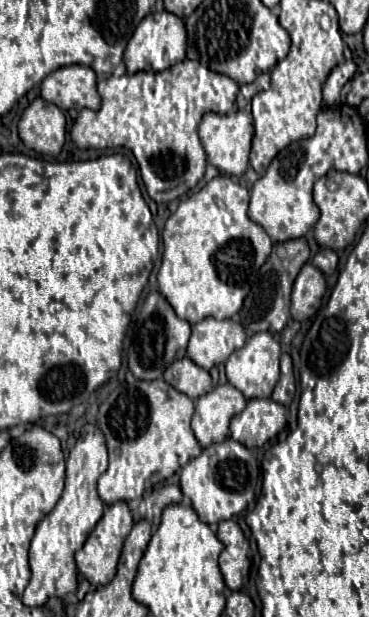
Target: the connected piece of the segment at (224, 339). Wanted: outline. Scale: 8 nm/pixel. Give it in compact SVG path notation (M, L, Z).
M205 317L193 325L189 339L189 357L203 369L225 363L229 355L243 347L247 339L245 327L233 319Z

